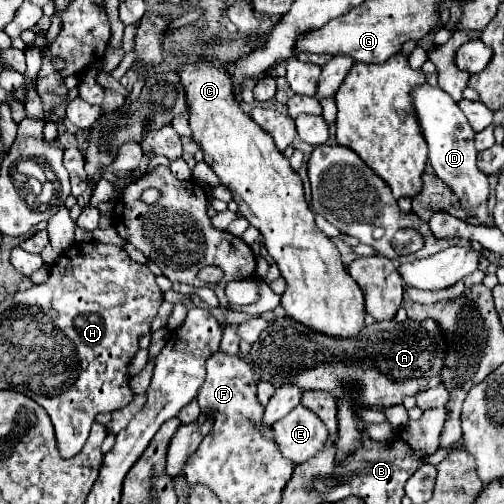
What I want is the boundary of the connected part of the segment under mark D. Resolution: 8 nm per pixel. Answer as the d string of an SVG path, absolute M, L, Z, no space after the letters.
M424 84L414 90L412 102L420 120L422 134L428 144L428 160L436 172L436 176L454 190L458 200L466 210L470 210L470 216L480 220L482 226L492 228L494 220L488 214L488 198L490 198L490 184L488 176L482 174L476 168L476 146L474 146L474 130L468 124L468 118L462 114L458 104L452 100L450 94L446 94L442 88L432 88L430 84Z

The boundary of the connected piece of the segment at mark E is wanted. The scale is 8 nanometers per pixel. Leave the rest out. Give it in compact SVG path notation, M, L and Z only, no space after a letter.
M302 404L278 420L272 430L282 456L294 464L308 462L328 442L328 430L322 420Z

